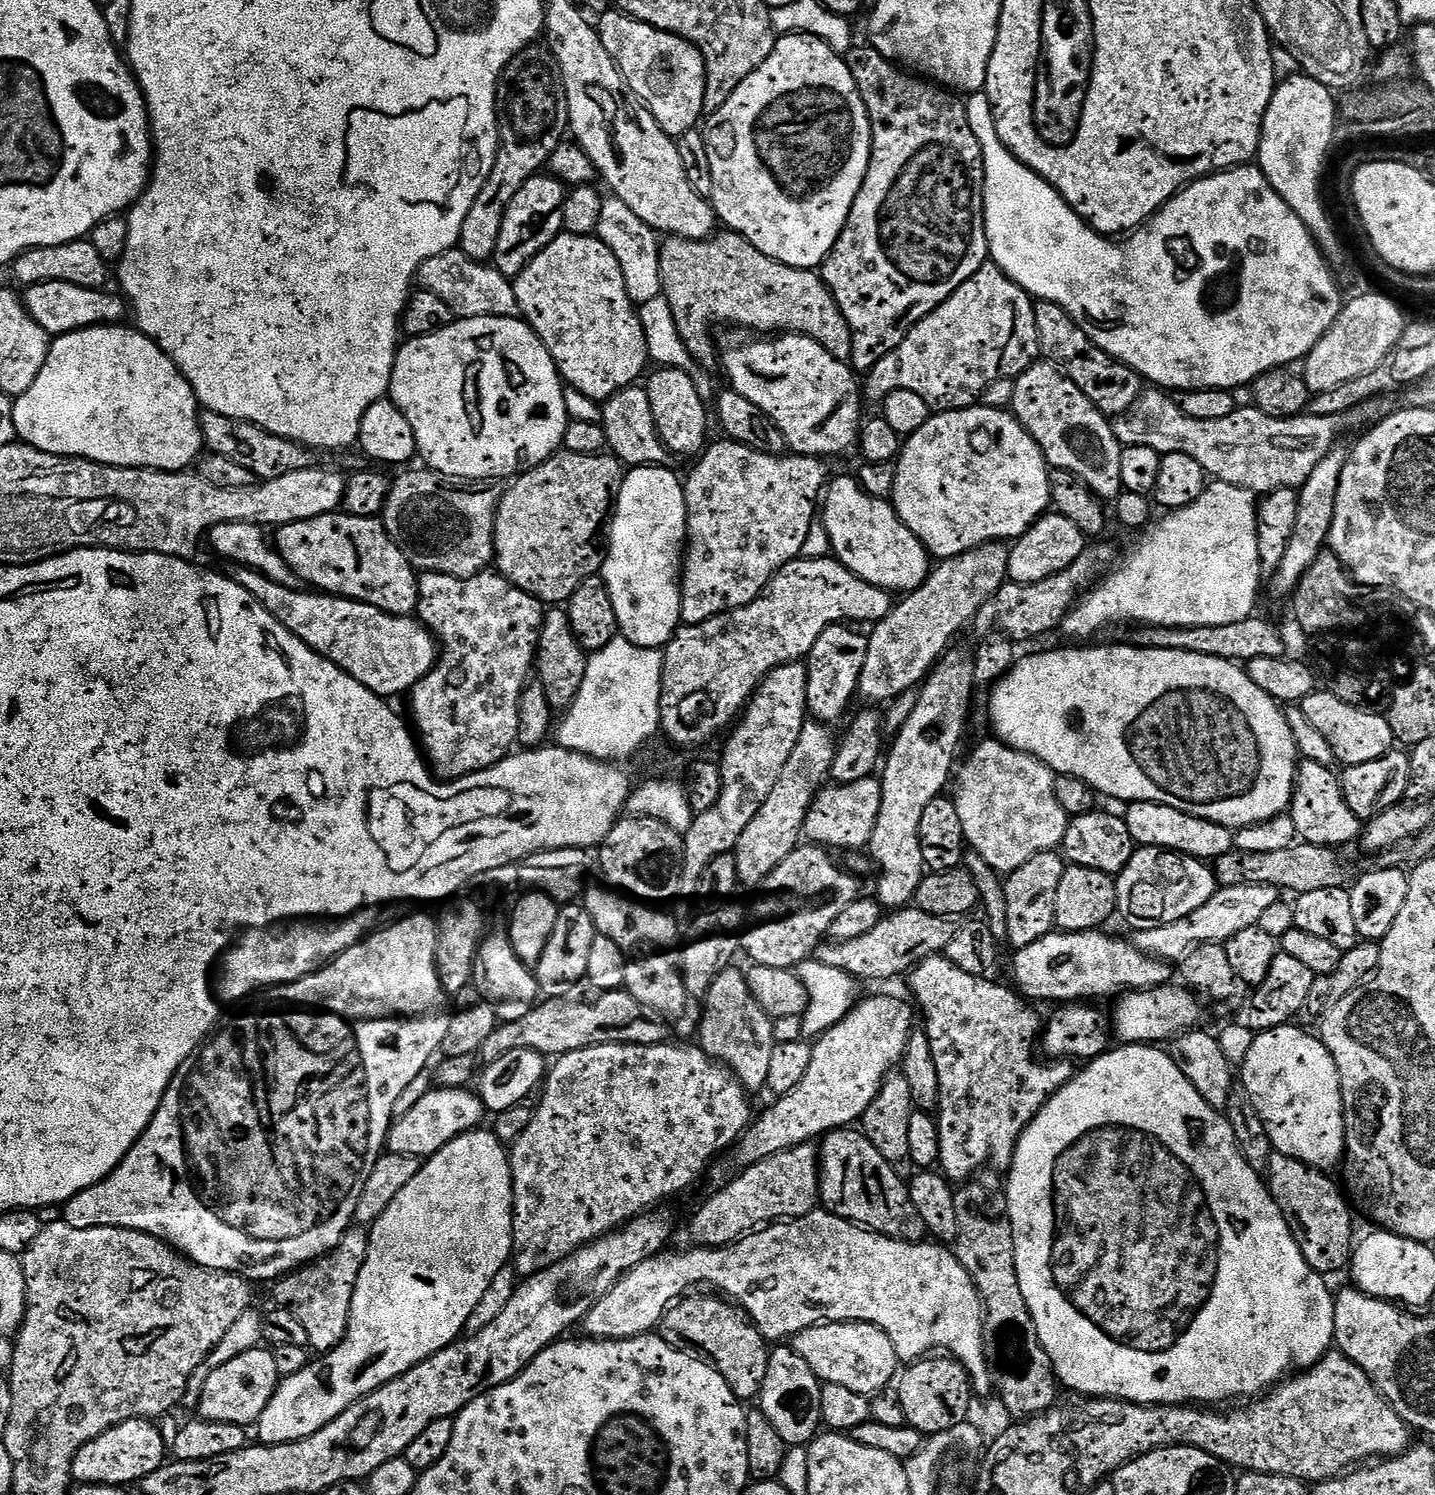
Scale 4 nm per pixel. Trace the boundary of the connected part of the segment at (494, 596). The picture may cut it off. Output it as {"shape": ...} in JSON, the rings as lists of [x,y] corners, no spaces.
{"shape":[[[485,570],[470,578],[425,571],[418,583],[420,601],[416,603],[416,612],[420,623],[438,641],[438,655],[431,672],[411,688],[411,723],[414,728],[416,723],[419,743],[434,768],[436,763],[435,771],[440,771],[445,781],[461,780],[471,772],[492,768],[509,755],[508,747],[517,743],[520,698],[537,663],[537,644],[546,608],[535,596],[523,592],[496,570]]]}

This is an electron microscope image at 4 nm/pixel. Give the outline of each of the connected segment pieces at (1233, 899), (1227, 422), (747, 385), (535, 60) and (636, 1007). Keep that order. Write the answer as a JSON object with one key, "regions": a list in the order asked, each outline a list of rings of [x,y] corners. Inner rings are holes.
{"regions":[[[[1243,884],[1220,888],[1210,898],[1210,902],[1206,902],[1206,906],[1198,906],[1194,914],[1186,914],[1186,918],[1170,922],[1161,928],[1136,932],[1134,947],[1137,952],[1143,952],[1146,956],[1155,956],[1165,962],[1179,962],[1199,944],[1224,944],[1234,938],[1234,934],[1257,927],[1263,912],[1269,906],[1277,904],[1281,896],[1281,889],[1272,884]]],[[[1144,390],[1141,391],[1136,403],[1129,412],[1117,415],[1112,420],[1112,429],[1124,446],[1150,446],[1161,454],[1173,452],[1174,454],[1190,454],[1198,466],[1213,481],[1221,484],[1242,486],[1246,490],[1257,494],[1267,494],[1279,488],[1301,489],[1304,483],[1314,474],[1314,466],[1327,458],[1333,451],[1336,440],[1336,427],[1342,423],[1339,416],[1314,416],[1301,414],[1298,416],[1267,416],[1255,406],[1237,407],[1230,418],[1218,418],[1215,422],[1202,422],[1202,418],[1190,418],[1190,414],[1182,414],[1179,403],[1172,400],[1167,391]]],[[[795,334],[752,338],[749,344],[740,344],[725,356],[723,353],[722,364],[723,360],[728,380],[732,383],[729,384],[731,391],[754,402],[756,411],[778,426],[784,435],[785,445],[793,453],[829,458],[847,450],[846,441],[827,440],[820,433],[820,427],[843,404],[844,412],[850,419],[859,418],[861,397],[852,396],[858,392],[858,376],[845,361],[834,358],[834,354],[830,354],[830,350],[826,350],[817,340]]],[[[540,46],[523,48],[504,67],[504,73],[500,75],[496,92],[500,121],[500,153],[496,156],[492,172],[482,186],[474,206],[470,206],[470,214],[466,214],[466,222],[462,222],[462,234],[458,245],[459,251],[466,253],[472,260],[488,262],[495,257],[498,234],[502,232],[502,218],[506,218],[506,210],[514,194],[518,194],[525,182],[543,169],[540,168],[543,164],[545,167],[551,161],[554,150],[559,144],[565,143],[566,133],[569,131],[568,99],[564,93],[564,83],[560,80],[560,68],[547,47],[536,47]]],[[[576,988],[566,995],[541,999],[522,1018],[497,1023],[494,1034],[480,1048],[479,1059],[491,1062],[510,1054],[510,1050],[534,1050],[545,1058],[559,1058],[574,1050],[612,1044],[612,1036],[618,1034],[618,1029],[641,1019],[641,1006],[626,991],[592,990],[590,994],[580,991]]]]}

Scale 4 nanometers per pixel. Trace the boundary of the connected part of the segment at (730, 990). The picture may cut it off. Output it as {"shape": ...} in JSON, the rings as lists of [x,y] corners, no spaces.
{"shape":[[[729,966],[716,975],[708,991],[703,993],[698,1044],[707,1056],[726,1066],[745,1090],[755,1094],[768,1082],[770,1054],[776,1044],[772,1022],[772,1017],[763,1012],[758,1002],[754,1002],[747,975],[739,972],[736,966]]]}

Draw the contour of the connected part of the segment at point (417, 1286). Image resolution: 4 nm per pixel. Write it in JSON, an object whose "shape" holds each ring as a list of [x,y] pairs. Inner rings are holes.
{"shape":[[[477,1130],[473,1133],[462,1134],[446,1146],[442,1146],[442,1150],[438,1150],[433,1156],[427,1157],[421,1163],[420,1172],[414,1174],[414,1178],[410,1178],[410,1182],[406,1182],[406,1186],[402,1186],[398,1198],[394,1198],[394,1202],[390,1202],[390,1206],[386,1206],[384,1213],[377,1218],[375,1224],[371,1225],[368,1253],[364,1259],[362,1270],[358,1274],[352,1309],[348,1315],[348,1333],[344,1335],[344,1341],[337,1348],[333,1348],[331,1352],[325,1352],[319,1358],[313,1359],[304,1369],[281,1379],[274,1398],[270,1398],[266,1410],[262,1410],[260,1419],[254,1425],[254,1431],[260,1435],[257,1436],[259,1443],[285,1444],[301,1440],[322,1430],[322,1426],[326,1426],[334,1418],[338,1418],[338,1414],[345,1412],[354,1402],[358,1402],[364,1396],[369,1396],[371,1392],[378,1390],[386,1382],[409,1372],[415,1364],[420,1364],[426,1358],[438,1354],[444,1348],[450,1347],[451,1344],[455,1344],[457,1340],[461,1339],[470,1314],[474,1314],[474,1306],[478,1306],[478,1302],[482,1302],[482,1294],[486,1294],[486,1290],[490,1290],[490,1282],[494,1282],[498,1270],[502,1270],[514,1256],[512,1250],[512,1165],[510,1156],[506,1148],[500,1145],[500,1140],[494,1133],[484,1131]]]}

